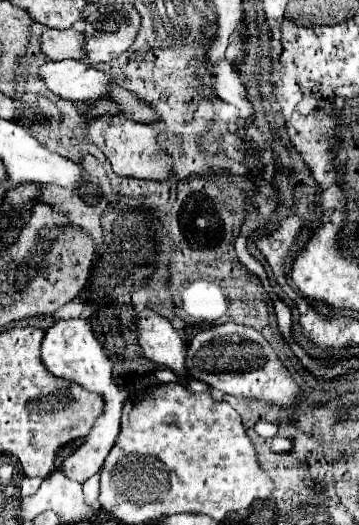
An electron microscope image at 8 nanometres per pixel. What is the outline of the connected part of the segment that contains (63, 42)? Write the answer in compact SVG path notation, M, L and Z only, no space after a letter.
M44 29L40 35L40 51L50 61L80 59L82 57L82 31L76 29Z

